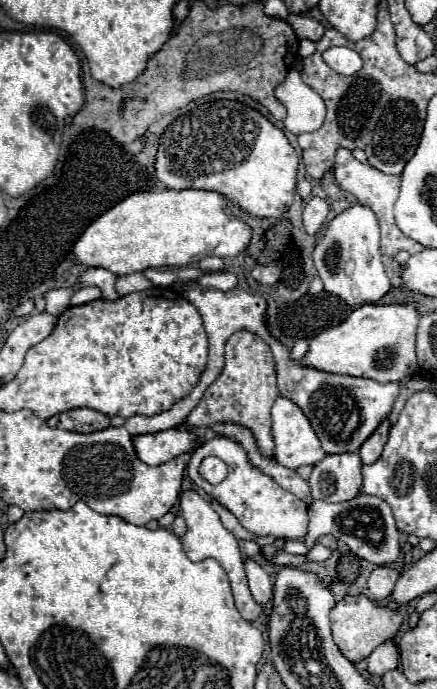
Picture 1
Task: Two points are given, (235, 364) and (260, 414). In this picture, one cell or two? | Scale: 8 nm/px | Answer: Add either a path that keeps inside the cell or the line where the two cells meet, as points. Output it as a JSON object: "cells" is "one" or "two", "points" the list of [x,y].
{"cells":"one","points":[[247,365],[255,405]]}

